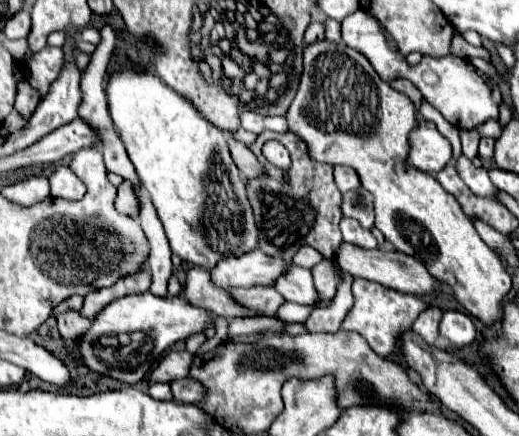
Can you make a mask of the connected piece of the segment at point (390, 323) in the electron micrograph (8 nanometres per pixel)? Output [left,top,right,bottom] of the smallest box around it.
[342,279,426,357]

